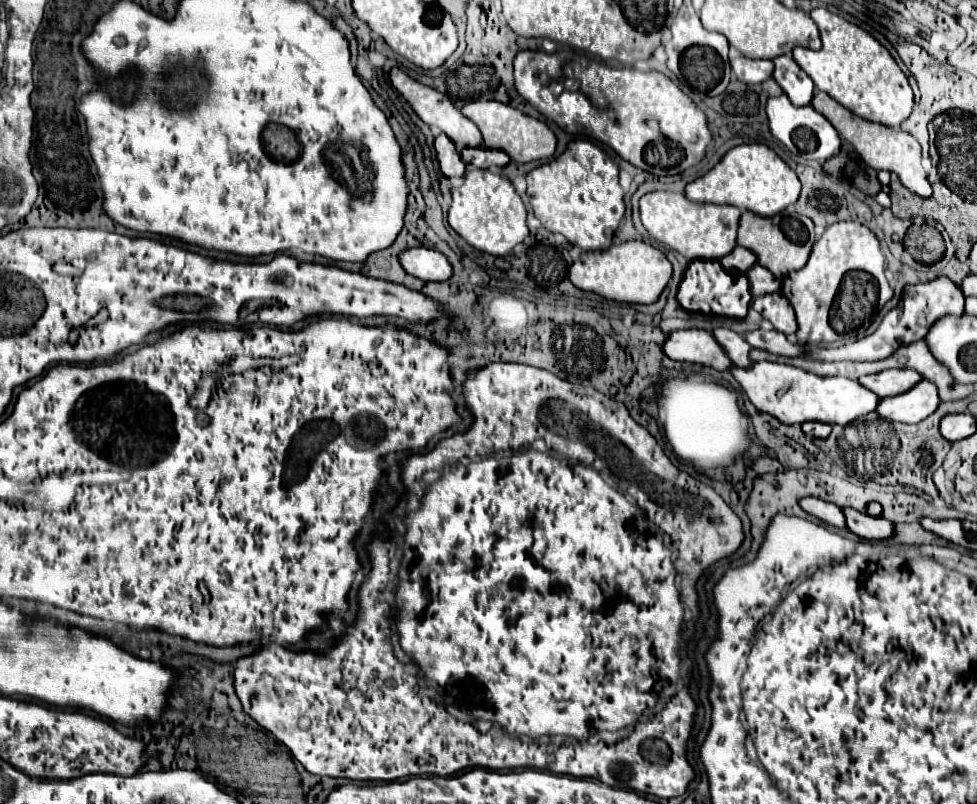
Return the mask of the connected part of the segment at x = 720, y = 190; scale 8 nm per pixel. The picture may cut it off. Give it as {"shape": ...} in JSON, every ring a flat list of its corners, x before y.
{"shape":[[748,143,730,149,704,177,686,185,686,197,696,203,734,205,760,217,778,215,800,197,800,181,796,173,766,145]]}

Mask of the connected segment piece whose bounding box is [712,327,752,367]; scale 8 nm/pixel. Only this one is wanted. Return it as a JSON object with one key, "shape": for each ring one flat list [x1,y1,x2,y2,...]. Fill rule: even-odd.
{"shape":[[724,327,714,329,712,335,720,343,720,347,724,349,724,353,730,357,730,361,734,365,748,367,748,363,752,363,752,361,748,361,748,355,750,355,752,347,748,347,748,343,742,339,742,335,734,333,732,329,724,329]]}

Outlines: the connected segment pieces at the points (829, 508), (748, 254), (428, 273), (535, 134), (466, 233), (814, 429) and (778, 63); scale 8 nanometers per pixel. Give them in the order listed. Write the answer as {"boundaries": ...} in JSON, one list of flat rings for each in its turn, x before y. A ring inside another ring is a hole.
{"boundaries":[[[810,497,810,499,802,499,800,501,804,511,816,515,820,521,824,523,830,523,834,527,846,527,846,521,844,521,844,513,838,505,834,503,828,503,828,501,822,501,822,499,816,499,816,497]],[[736,247,730,255,720,259,726,271,740,271,740,273,746,273,750,267,756,265,756,261,758,257,750,249,744,249,744,247]],[[412,247,400,253,400,265,406,273,424,281,446,281,452,275,448,259,434,249]],[[472,101,462,107,462,113,478,125,482,131,484,145,488,149,502,149,514,159,516,163,528,163,536,159,548,159,556,151,556,137,554,133,538,119,524,115,522,111,498,103,498,101]],[[470,167,464,175,464,183,452,189,448,223,468,245,482,253,486,251,496,257,508,255,528,235,526,218,527,210,520,195,502,175]],[[804,423,802,425,802,431,806,433,806,435,812,435,812,437,820,437,820,439,826,439,828,435,830,435,830,425,826,425,826,423]],[[788,55,774,59,774,75,776,83,788,95,794,105,808,105,814,95,814,83,796,67,796,61]]]}

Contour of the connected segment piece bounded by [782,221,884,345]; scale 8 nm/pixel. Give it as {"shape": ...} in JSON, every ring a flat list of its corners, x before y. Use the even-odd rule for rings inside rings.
{"shape":[[838,221,830,225,824,235,814,243,810,259,804,269,786,275,782,285,782,295,790,301,798,319,798,343,832,343,844,339,844,335,836,333,828,321,828,303,834,301,838,293,844,271,852,271,852,267,860,267,864,273,872,273,876,267,884,267,884,255,880,251,880,243,876,235,858,221]]}

